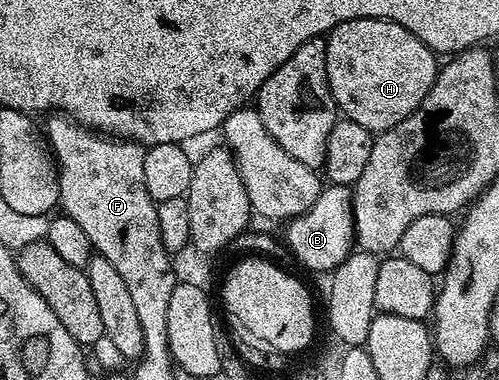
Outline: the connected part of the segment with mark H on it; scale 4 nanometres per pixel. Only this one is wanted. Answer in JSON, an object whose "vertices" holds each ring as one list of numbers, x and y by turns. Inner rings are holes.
{"vertices":[[378,17,339,23,325,37,327,79,338,110,376,135,395,127,423,103,439,72,439,57,407,27]]}

